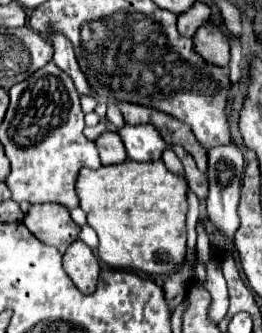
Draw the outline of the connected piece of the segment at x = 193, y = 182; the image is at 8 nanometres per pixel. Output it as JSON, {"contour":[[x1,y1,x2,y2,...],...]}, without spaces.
{"contour":[[174,145,172,149,174,149,174,153,178,155,178,159,180,159,180,161,182,161,182,165,184,165,184,171,186,171,186,179,188,179,190,189,198,195,198,199,200,199,200,201,204,201,204,199,208,197,208,177,206,177,204,173,200,173,200,171,198,171,198,167,196,167,194,159,184,151,184,147]]}

